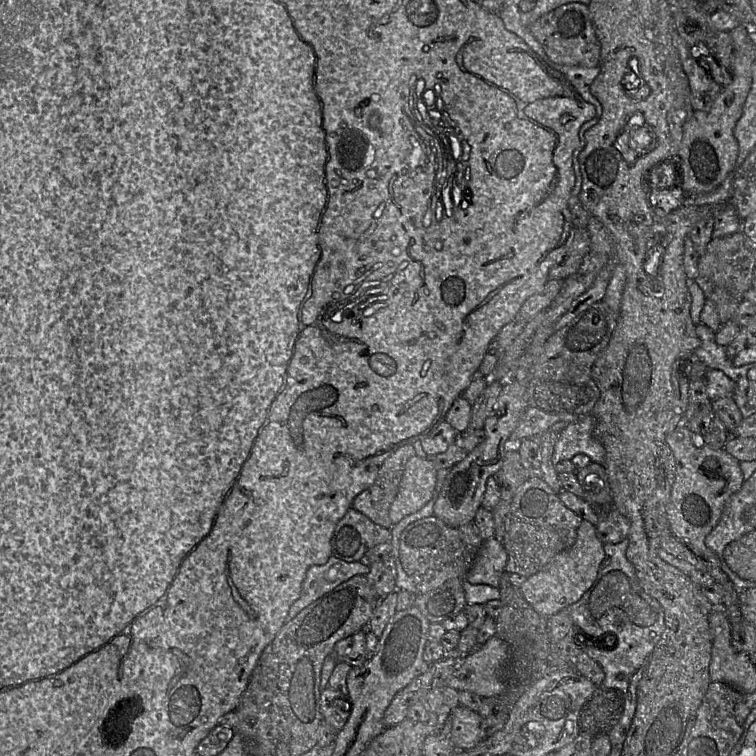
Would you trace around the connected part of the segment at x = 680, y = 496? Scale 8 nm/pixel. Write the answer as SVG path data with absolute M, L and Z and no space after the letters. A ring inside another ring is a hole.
M680 424L666 437L666 443L672 450L676 464L676 476L671 489L670 502L667 506L667 518L673 535L684 542L692 553L697 556L698 560L703 560L707 563L719 562L721 567L721 559L706 544L707 535L715 528L719 522L724 507L732 494L737 492L744 483L743 473L740 468L740 461L729 454L724 448L715 450L708 446L698 447L694 443L694 434L686 424ZM706 460L713 460L709 465L709 470L703 470L703 465Z

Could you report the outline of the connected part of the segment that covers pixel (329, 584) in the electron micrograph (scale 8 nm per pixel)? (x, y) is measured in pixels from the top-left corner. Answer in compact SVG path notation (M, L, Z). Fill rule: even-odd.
M331 556L322 565L308 568L300 597L290 606L286 622L292 620L304 608L328 594L343 582L356 575L367 575L370 565L362 561L346 562Z

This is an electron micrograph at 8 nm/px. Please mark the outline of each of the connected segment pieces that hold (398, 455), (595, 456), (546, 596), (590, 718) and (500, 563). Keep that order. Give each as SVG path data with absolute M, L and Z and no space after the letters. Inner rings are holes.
M412 444L396 450L381 466L375 482L354 498L352 507L375 524L392 528L389 510L397 496L406 463L415 455Z
M591 414L570 422L554 443L552 463L570 460L576 454L585 454L592 462L603 464L606 452L593 435L594 425L595 420Z
M583 520L575 543L555 555L540 571L528 576L519 586L520 593L538 614L553 615L583 596L596 580L604 559L604 543L597 536L596 525Z
M598 687L581 712L580 734L608 734L622 717L625 698L625 692L619 688Z
M495 537L486 539L465 580L473 585L487 584L499 588L507 560L508 554L501 542Z

